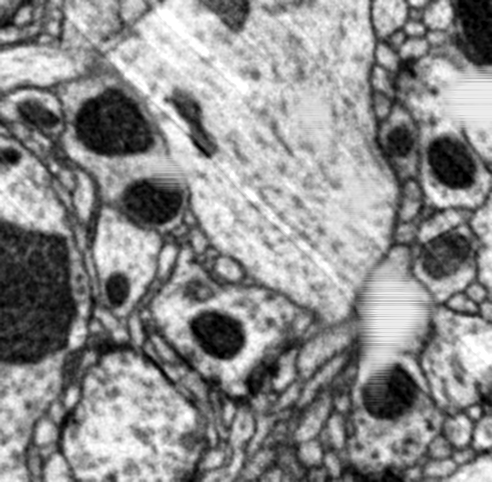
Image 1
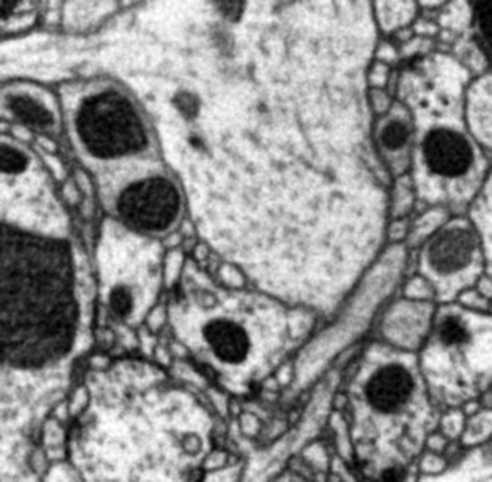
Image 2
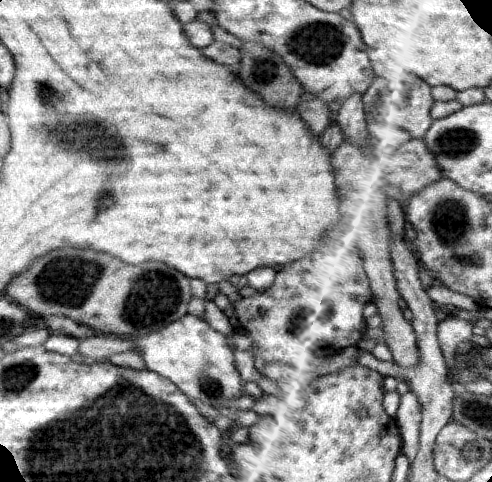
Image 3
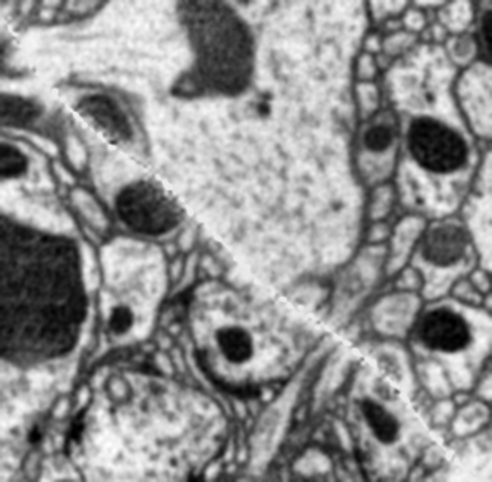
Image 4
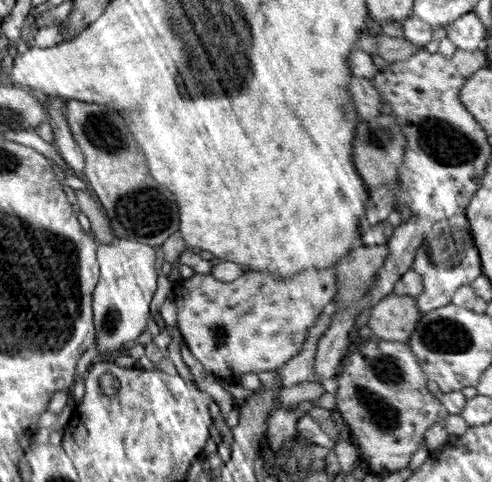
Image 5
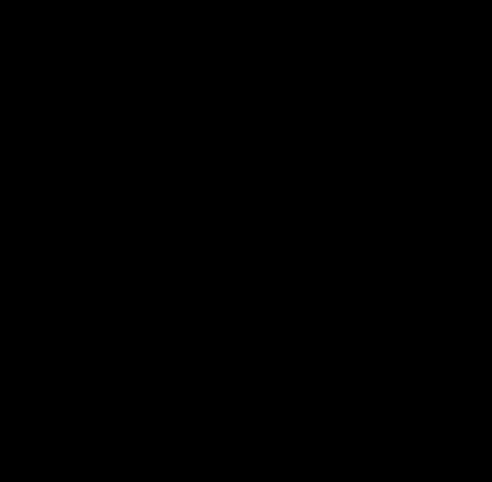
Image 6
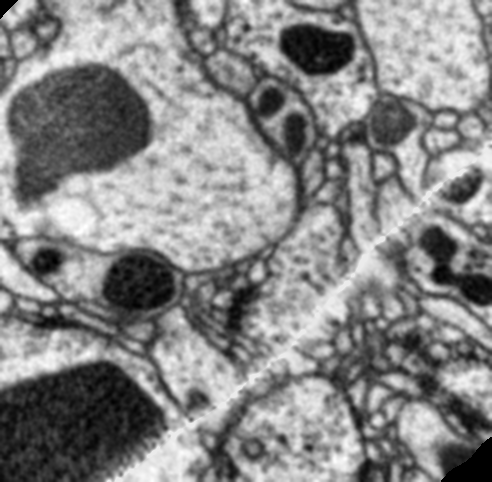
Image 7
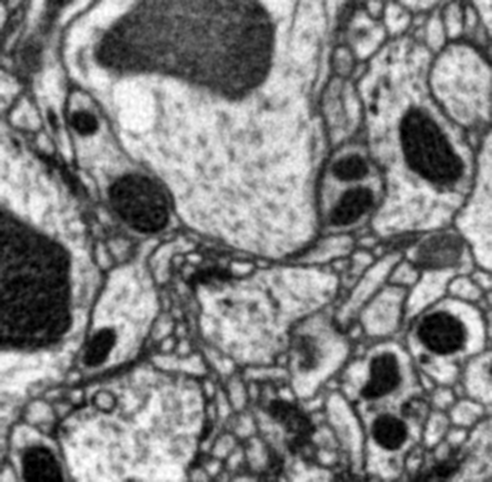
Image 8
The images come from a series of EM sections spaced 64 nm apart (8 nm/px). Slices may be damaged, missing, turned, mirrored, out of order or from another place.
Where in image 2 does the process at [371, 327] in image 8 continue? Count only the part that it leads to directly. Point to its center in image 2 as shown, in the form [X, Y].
[406, 324]

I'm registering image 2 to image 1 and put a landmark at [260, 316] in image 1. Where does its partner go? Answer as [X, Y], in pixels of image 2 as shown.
[259, 325]

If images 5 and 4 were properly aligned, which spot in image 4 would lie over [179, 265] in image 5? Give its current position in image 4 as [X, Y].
[192, 268]

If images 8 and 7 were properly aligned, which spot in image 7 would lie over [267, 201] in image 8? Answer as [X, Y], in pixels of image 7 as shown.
[231, 186]

